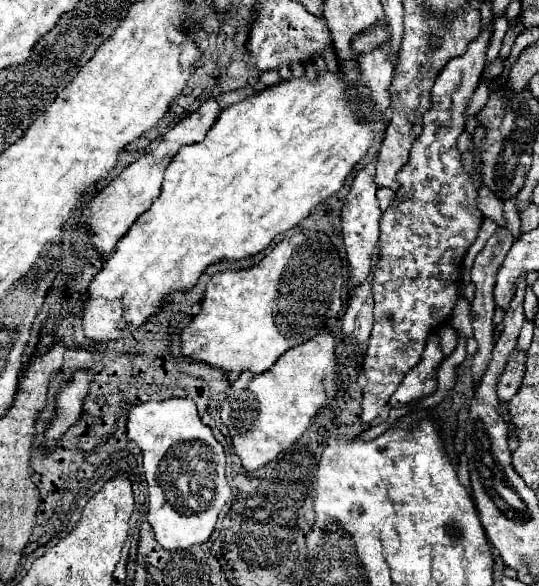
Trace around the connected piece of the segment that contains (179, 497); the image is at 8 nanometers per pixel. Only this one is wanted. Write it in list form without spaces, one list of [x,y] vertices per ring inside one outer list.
[[[166,399],[146,401],[128,413],[128,441],[134,441],[142,451],[144,477],[148,481],[148,523],[154,529],[156,541],[168,549],[188,549],[196,543],[208,541],[218,521],[222,507],[232,499],[226,481],[226,453],[224,447],[214,439],[210,427],[206,427],[192,399]]]

